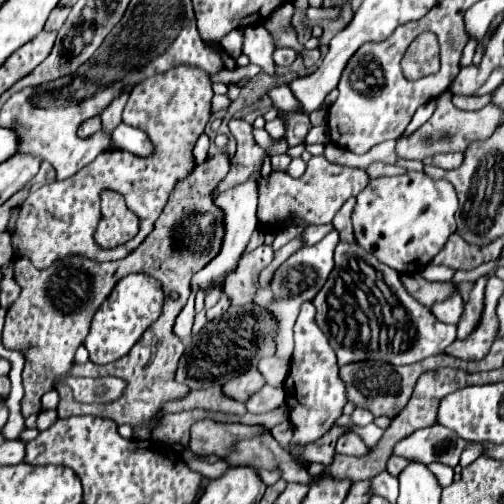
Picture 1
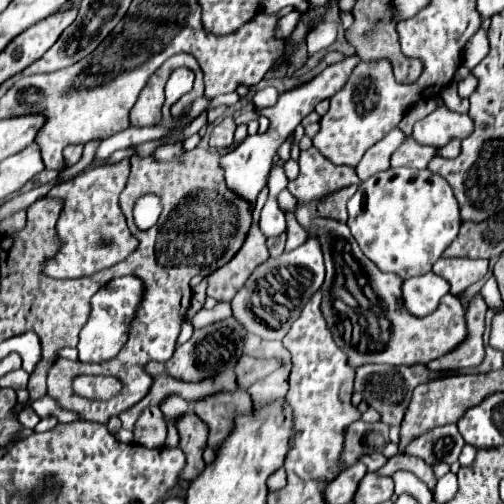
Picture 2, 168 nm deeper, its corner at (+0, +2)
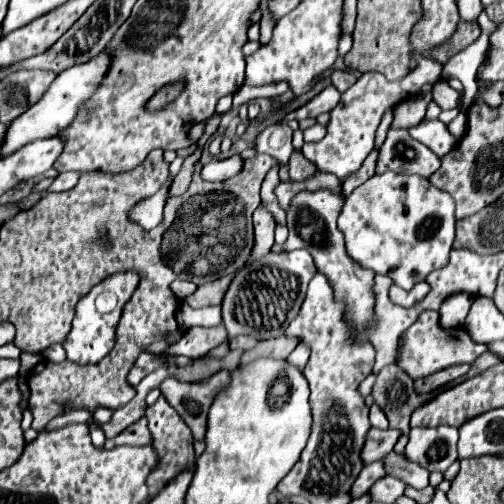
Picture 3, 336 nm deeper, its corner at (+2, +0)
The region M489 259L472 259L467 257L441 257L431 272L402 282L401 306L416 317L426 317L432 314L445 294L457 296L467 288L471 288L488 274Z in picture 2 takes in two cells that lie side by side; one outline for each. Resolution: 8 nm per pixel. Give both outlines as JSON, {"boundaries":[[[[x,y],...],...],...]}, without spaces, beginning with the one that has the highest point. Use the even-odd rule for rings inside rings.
{"boundaries":[[[[441,257],[434,263],[431,271],[444,278],[450,285],[449,293],[457,296],[480,282],[488,274],[488,260],[467,257]]],[[[432,271],[409,278],[402,282],[401,306],[416,317],[426,317],[438,308],[449,289],[448,282]]]]}

